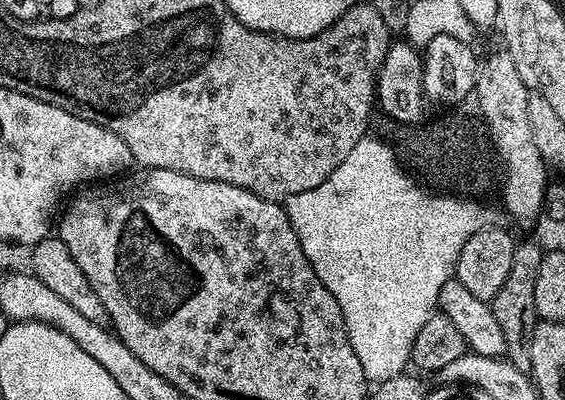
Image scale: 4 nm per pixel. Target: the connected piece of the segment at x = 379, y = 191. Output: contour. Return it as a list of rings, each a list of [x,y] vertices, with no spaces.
[[[366,138],[359,141],[355,150],[351,150],[351,154],[347,154],[347,158],[343,158],[343,162],[327,178],[327,182],[315,186],[315,190],[303,190],[303,194],[295,194],[290,200],[284,201],[283,207],[303,246],[303,254],[307,254],[315,274],[319,274],[323,286],[327,286],[327,290],[335,294],[335,302],[339,302],[339,310],[343,310],[343,318],[347,326],[347,334],[351,338],[351,346],[355,350],[355,358],[359,358],[359,366],[363,366],[365,379],[370,382],[395,378],[410,367],[409,355],[413,349],[415,336],[419,334],[419,330],[423,330],[423,322],[427,322],[427,318],[431,318],[433,313],[438,311],[437,299],[441,288],[448,280],[454,279],[457,259],[467,238],[471,238],[484,228],[505,228],[510,223],[509,213],[497,206],[494,206],[490,212],[485,212],[485,206],[478,206],[478,204],[457,204],[457,200],[429,200],[429,196],[421,196],[421,192],[417,192],[417,188],[413,188],[413,184],[409,184],[409,180],[401,176],[401,172],[397,172],[397,164],[393,164],[393,156],[385,152],[380,138],[373,138],[373,140]]]

